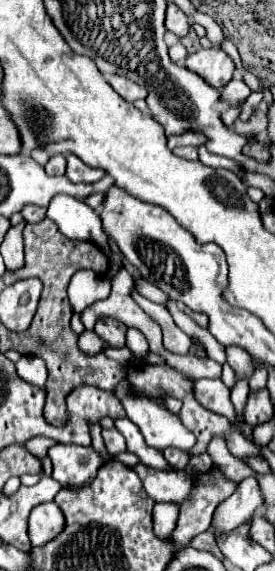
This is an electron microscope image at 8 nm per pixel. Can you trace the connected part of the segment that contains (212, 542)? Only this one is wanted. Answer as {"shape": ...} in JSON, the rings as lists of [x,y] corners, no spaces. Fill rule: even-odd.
{"shape":[[[204,531],[204,533],[196,535],[196,539],[192,539],[190,545],[196,547],[196,549],[204,549],[204,551],[210,551],[210,553],[220,555],[220,549],[216,545],[216,539],[214,539],[214,535],[210,535],[210,531]]]}

